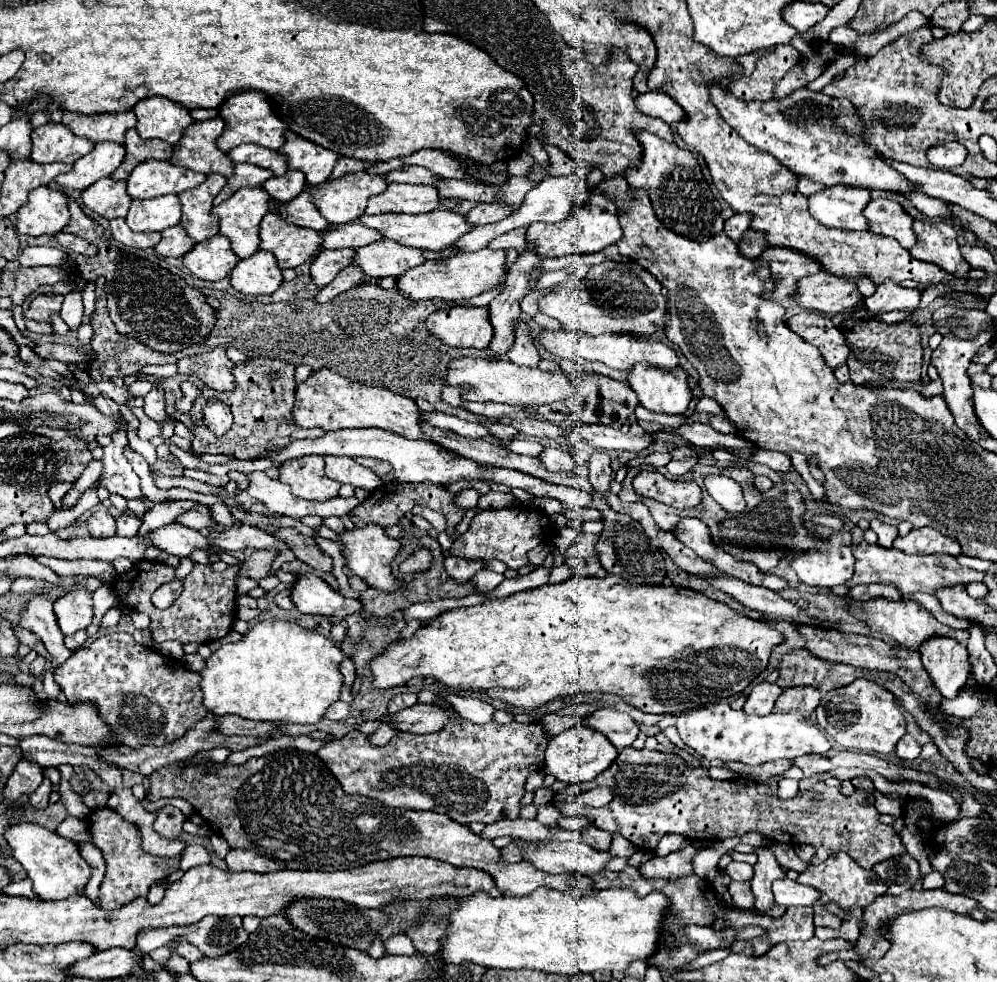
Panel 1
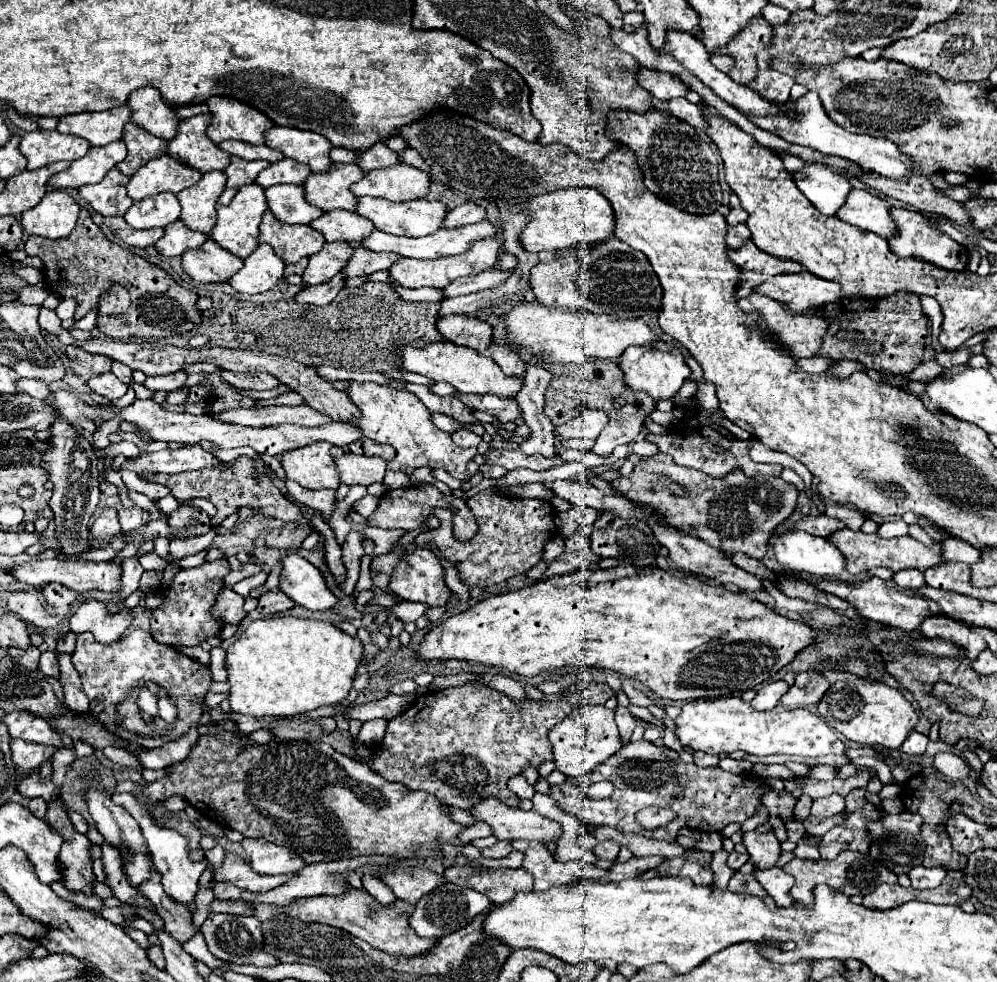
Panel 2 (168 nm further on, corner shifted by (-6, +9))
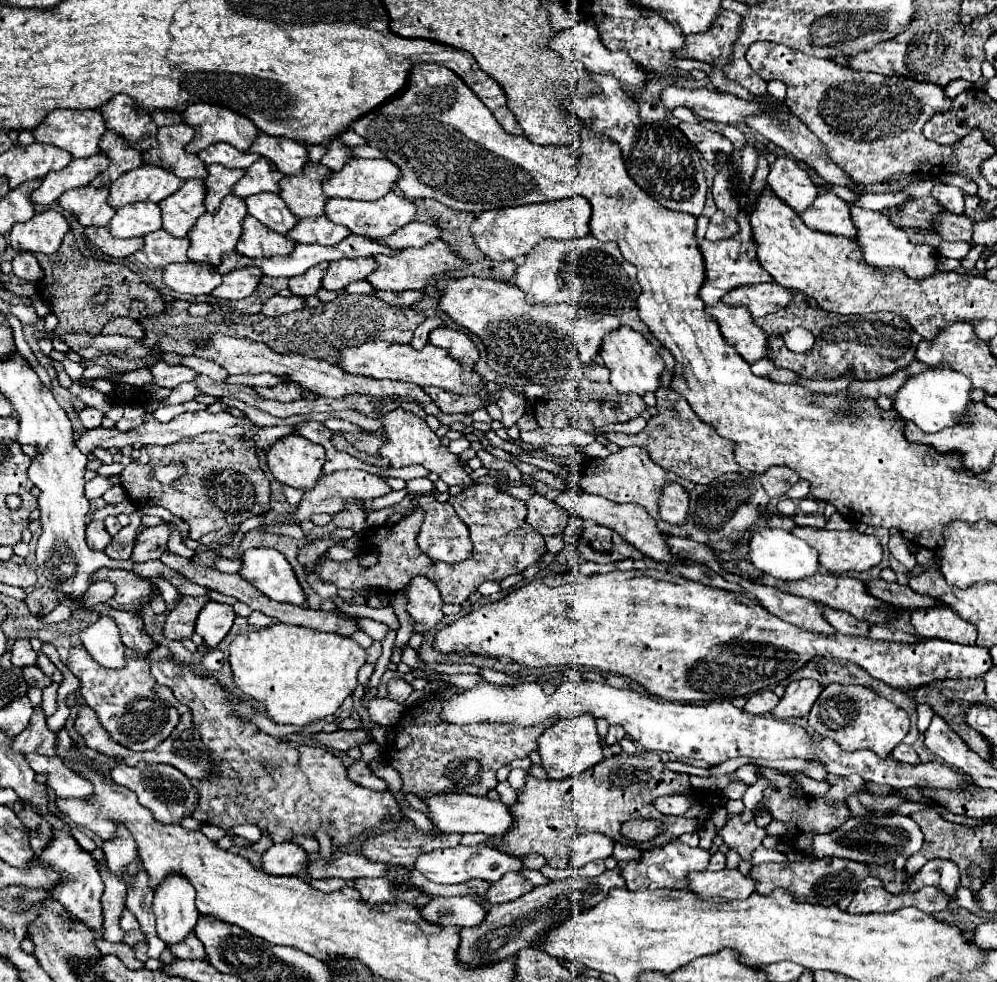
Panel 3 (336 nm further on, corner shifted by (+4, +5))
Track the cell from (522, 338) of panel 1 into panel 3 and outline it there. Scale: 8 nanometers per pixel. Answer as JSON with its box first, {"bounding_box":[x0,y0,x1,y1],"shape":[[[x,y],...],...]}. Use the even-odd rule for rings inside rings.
{"bounding_box":[525,477,569,535],"shape":[[[527,477],[525,479],[525,485],[533,489],[531,493],[531,499],[525,503],[529,513],[527,513],[527,523],[533,525],[535,531],[539,531],[541,535],[555,535],[555,533],[563,533],[565,525],[567,525],[567,517],[569,513],[555,505],[553,501],[549,501],[543,493],[539,493],[535,487],[533,487],[533,479]]]}

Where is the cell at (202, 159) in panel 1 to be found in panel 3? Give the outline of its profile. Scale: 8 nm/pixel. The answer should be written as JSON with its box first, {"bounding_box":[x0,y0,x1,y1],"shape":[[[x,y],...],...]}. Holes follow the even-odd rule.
{"bounding_box":[143,123,207,179],"shape":[[[187,123],[181,125],[169,125],[161,127],[157,133],[159,145],[155,149],[149,149],[143,153],[145,163],[159,165],[163,169],[169,169],[181,179],[205,179],[207,165],[193,153],[185,151],[185,145],[193,139],[193,129]]]}

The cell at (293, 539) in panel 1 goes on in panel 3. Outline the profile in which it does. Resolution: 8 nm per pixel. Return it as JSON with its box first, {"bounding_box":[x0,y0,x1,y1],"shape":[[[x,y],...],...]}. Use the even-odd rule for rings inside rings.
{"bounding_box":[121,433,271,539],"shape":[[[203,433],[169,447],[149,445],[149,457],[151,461],[147,465],[129,463],[125,467],[121,473],[121,487],[127,491],[135,505],[161,505],[175,517],[187,521],[191,527],[191,539],[201,539],[203,535],[221,527],[239,525],[245,519],[267,513],[271,509],[269,479],[261,469],[253,441],[245,441],[241,437],[225,437],[219,433]],[[173,461],[181,461],[187,467],[181,479],[171,485],[161,485],[149,477],[153,467]]]}

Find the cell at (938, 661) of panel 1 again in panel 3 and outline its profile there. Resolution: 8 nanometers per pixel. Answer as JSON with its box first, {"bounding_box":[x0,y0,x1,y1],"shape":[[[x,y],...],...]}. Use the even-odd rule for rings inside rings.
{"bounding_box":[911,607,977,645],"shape":[[[931,607],[931,609],[917,609],[911,613],[911,625],[921,637],[937,637],[953,643],[975,645],[977,631],[969,621],[961,621],[953,609],[945,607]]]}

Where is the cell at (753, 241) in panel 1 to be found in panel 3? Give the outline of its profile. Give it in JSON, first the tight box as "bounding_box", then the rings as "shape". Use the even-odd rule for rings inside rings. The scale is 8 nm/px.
{"bounding_box":[705,211,739,241],"shape":[[[717,211],[711,221],[709,221],[709,227],[707,227],[707,235],[705,239],[709,241],[721,241],[721,239],[729,239],[737,233],[739,229],[739,223],[735,219],[729,219],[725,217],[721,211]]]}

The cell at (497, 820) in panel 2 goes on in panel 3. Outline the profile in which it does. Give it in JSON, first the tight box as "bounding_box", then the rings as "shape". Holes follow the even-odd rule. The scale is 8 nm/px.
{"bounding_box":[423,793,513,835],"shape":[[[443,793],[443,795],[427,795],[423,803],[429,807],[431,823],[443,833],[485,833],[485,835],[503,835],[513,827],[513,815],[509,807],[501,801],[493,801],[489,797],[465,795],[465,793]]]}

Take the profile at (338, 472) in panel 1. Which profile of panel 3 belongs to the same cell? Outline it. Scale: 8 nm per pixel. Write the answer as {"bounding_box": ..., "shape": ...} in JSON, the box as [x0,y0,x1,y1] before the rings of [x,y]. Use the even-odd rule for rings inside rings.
{"bounding_box":[291,471,391,525],"shape":[[[335,471],[335,473],[331,473],[331,475],[323,475],[323,477],[317,481],[317,485],[303,495],[301,503],[295,507],[295,513],[291,513],[291,519],[293,519],[293,523],[301,525],[305,519],[309,521],[313,515],[319,515],[319,513],[329,513],[329,515],[333,515],[333,513],[337,513],[337,511],[343,507],[343,503],[345,503],[347,499],[351,499],[351,497],[353,497],[353,499],[359,499],[359,501],[365,501],[365,499],[381,497],[381,495],[385,495],[385,493],[389,493],[389,491],[391,491],[391,489],[389,489],[389,487],[385,485],[385,481],[383,481],[381,477],[377,477],[377,475],[371,475],[371,473],[365,473],[365,471]]]}

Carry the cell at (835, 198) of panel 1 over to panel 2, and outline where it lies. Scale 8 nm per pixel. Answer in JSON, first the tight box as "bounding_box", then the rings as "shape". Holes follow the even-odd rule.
{"bounding_box":[791,163,851,215],"shape":[[[807,163],[803,169],[791,173],[791,177],[799,191],[823,215],[835,215],[851,191],[851,185],[843,175],[837,175],[829,167],[817,163]]]}

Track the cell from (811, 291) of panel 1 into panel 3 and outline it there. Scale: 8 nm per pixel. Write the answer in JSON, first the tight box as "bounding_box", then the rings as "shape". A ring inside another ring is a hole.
{"bounding_box":[721,283,797,317],"shape":[[[757,283],[733,289],[721,301],[725,305],[743,305],[753,313],[753,317],[765,317],[769,313],[777,313],[779,309],[783,309],[795,297],[795,293],[797,291],[783,285]]]}

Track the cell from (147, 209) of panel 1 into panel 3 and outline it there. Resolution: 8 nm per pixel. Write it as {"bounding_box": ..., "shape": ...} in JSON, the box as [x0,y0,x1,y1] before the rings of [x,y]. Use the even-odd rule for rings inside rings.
{"bounding_box":[109,203,161,237],"shape":[[[137,203],[117,209],[109,223],[113,237],[145,237],[151,231],[161,229],[161,209],[157,203]]]}

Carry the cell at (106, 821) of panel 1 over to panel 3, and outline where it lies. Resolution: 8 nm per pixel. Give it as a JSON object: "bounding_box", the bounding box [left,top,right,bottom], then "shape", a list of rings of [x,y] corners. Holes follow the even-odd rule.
{"bounding_box":[169,933,205,959],"shape":[[[189,933],[189,937],[181,941],[181,945],[169,945],[169,951],[179,959],[205,959],[205,949],[195,933]]]}

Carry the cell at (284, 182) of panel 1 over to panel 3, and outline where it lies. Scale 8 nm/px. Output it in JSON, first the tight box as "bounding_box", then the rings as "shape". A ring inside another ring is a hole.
{"bounding_box":[233,159,283,197],"shape":[[[259,159],[247,169],[247,175],[235,185],[233,193],[237,197],[249,197],[249,195],[255,195],[255,193],[261,193],[261,191],[279,193],[281,177],[283,177],[283,173],[277,173],[273,163]]]}

